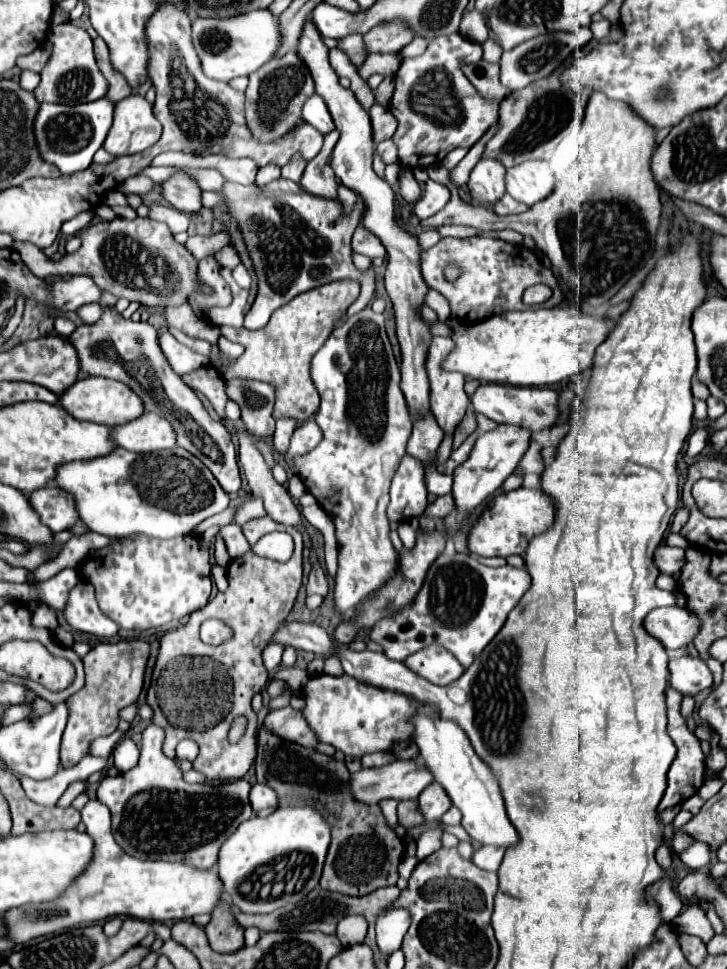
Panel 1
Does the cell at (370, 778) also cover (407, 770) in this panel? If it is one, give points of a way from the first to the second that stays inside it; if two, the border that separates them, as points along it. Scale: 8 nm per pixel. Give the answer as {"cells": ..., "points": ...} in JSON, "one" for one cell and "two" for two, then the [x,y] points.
{"cells":"one","points":[[388,772]]}

